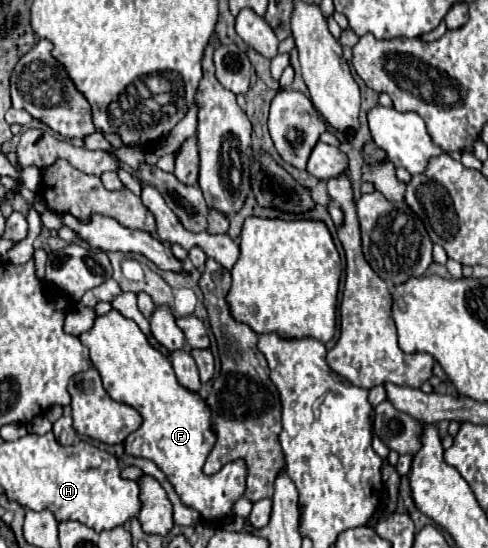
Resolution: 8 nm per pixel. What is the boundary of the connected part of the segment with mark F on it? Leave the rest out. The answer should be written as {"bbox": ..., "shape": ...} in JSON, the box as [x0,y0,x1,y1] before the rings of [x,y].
{"bbox":[78,310,246,526],"shape":[[[110,310],[108,314],[96,316],[94,326],[78,336],[82,340],[82,344],[86,344],[90,348],[90,360],[94,364],[94,368],[100,372],[102,382],[106,392],[116,400],[116,402],[124,402],[132,408],[136,408],[142,416],[142,426],[132,432],[126,442],[126,454],[128,456],[140,456],[140,458],[148,458],[152,460],[170,480],[170,484],[174,486],[176,494],[180,496],[184,506],[194,508],[196,512],[202,514],[202,520],[218,526],[226,516],[230,516],[232,504],[242,498],[244,488],[246,488],[246,464],[242,460],[226,464],[220,472],[216,472],[214,476],[204,476],[202,466],[206,462],[206,456],[214,444],[214,434],[210,430],[210,412],[206,408],[206,404],[202,402],[202,398],[186,388],[182,388],[176,380],[172,362],[168,358],[164,358],[158,350],[154,350],[146,336],[142,334],[142,330],[138,328],[138,324],[130,318],[124,318],[118,310]]]}

